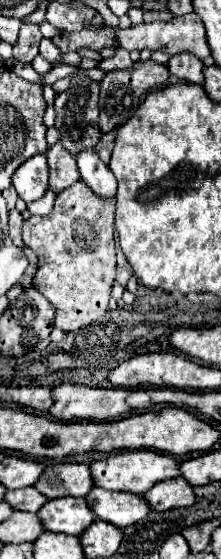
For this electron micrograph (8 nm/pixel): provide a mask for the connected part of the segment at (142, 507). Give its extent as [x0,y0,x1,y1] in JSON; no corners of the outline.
[84,488,150,528]

